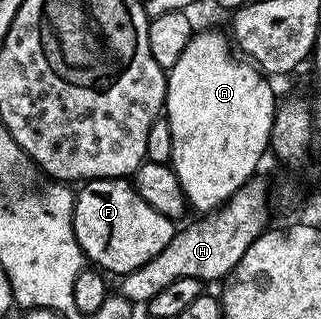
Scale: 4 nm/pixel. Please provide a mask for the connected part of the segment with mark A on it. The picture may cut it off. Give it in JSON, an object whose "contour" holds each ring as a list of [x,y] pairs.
{"contour":[[[219,31],[192,34],[189,45],[185,45],[185,53],[177,57],[177,65],[166,72],[165,118],[173,137],[173,153],[169,166],[179,178],[184,200],[190,206],[192,203],[199,213],[216,211],[229,197],[233,197],[233,193],[237,193],[237,189],[241,189],[241,185],[245,185],[247,179],[258,172],[255,170],[258,169],[263,154],[266,156],[269,151],[277,102],[277,94],[266,83],[268,80],[264,72],[236,54],[232,40],[224,35]]]}

